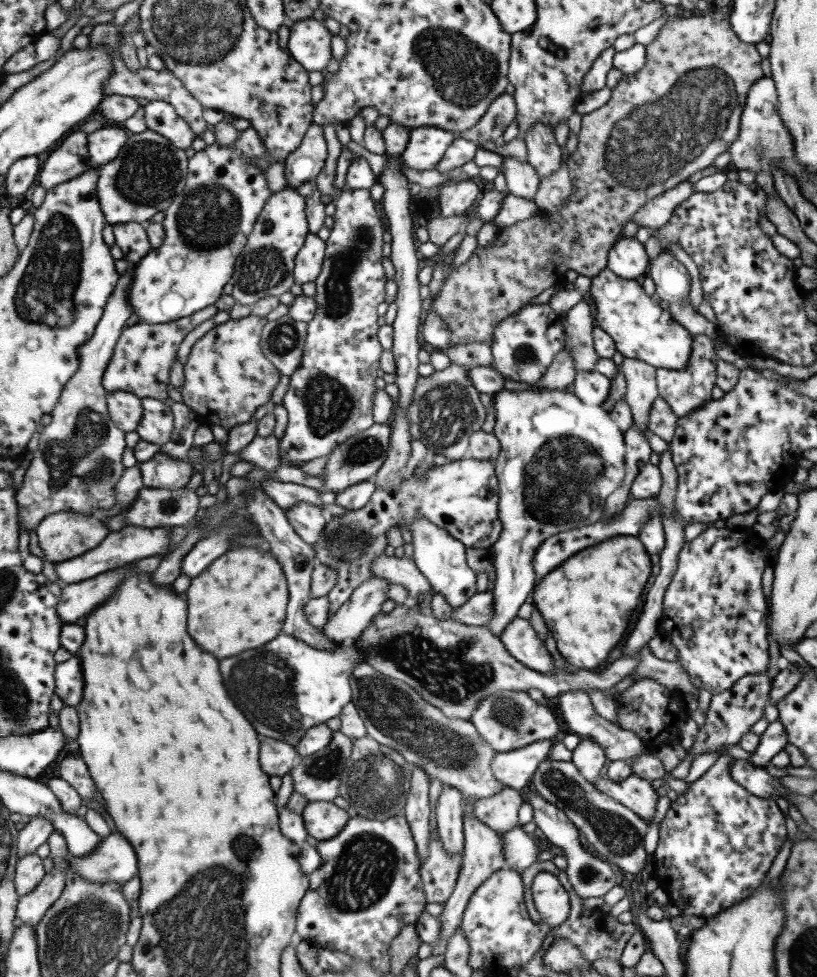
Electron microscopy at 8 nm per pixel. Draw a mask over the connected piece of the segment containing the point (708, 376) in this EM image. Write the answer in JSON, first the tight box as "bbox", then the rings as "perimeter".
{"bbox":[655,334,716,416],"perimeter":[[[704,334],[691,335],[691,346],[689,358],[682,369],[669,370],[665,368],[655,369],[656,391],[675,413],[675,416],[687,416],[704,402],[711,400],[711,388],[714,386],[716,377],[716,356],[714,344],[708,336]]]}

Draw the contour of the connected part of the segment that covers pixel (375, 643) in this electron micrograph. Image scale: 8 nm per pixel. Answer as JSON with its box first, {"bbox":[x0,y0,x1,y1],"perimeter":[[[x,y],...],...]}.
{"bbox":[354,603,639,721],"perimeter":[[[406,603],[396,604],[387,615],[380,612],[363,635],[354,640],[354,646],[367,654],[367,662],[381,674],[407,684],[427,704],[439,708],[443,716],[465,721],[471,718],[483,698],[497,690],[526,692],[534,688],[548,700],[556,699],[569,690],[587,692],[587,689],[597,689],[603,692],[628,677],[639,664],[637,654],[615,658],[599,673],[579,669],[570,674],[561,671],[539,674],[513,659],[485,625],[461,624],[451,618],[437,620]]]}

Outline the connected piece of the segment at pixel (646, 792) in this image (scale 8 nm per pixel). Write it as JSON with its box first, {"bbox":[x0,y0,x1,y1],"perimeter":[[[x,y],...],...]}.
{"bbox":[593,773,658,824],"perimeter":[[[601,773],[597,775],[593,785],[599,792],[605,793],[609,798],[620,802],[625,808],[633,811],[647,824],[652,822],[658,796],[655,793],[656,790],[653,790],[647,780],[630,775],[624,780],[613,782]]]}

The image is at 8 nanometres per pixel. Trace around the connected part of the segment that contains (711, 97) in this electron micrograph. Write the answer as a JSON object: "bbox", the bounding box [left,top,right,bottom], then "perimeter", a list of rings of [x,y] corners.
{"bbox":[427,12,763,346],"perimeter":[[[707,12],[707,15],[704,16],[698,14],[688,18],[677,18],[675,15],[669,16],[644,51],[645,64],[636,73],[624,74],[618,84],[611,90],[610,98],[602,107],[582,115],[580,130],[576,135],[578,140],[576,150],[573,153],[569,153],[569,157],[565,160],[569,183],[573,187],[573,194],[567,198],[567,202],[565,202],[562,210],[558,213],[547,213],[544,210],[538,209],[527,220],[521,220],[521,222],[511,224],[511,226],[501,227],[495,242],[491,242],[491,244],[487,244],[485,247],[477,245],[463,264],[448,271],[447,277],[442,282],[439,294],[437,294],[433,302],[430,302],[430,307],[427,311],[433,311],[447,325],[447,328],[450,330],[450,346],[490,340],[493,329],[501,320],[523,308],[523,306],[529,305],[532,298],[541,294],[546,288],[558,283],[557,274],[563,275],[567,270],[574,270],[581,276],[595,276],[601,269],[606,267],[606,254],[611,246],[619,240],[623,223],[627,223],[647,200],[660,196],[663,192],[679,184],[679,182],[687,181],[695,172],[702,171],[711,166],[713,160],[719,157],[721,152],[725,152],[729,145],[737,138],[744,98],[749,87],[758,78],[763,77],[759,68],[759,62],[761,62],[762,57],[755,50],[754,44],[741,42],[735,36],[735,33],[731,30],[727,14],[721,14],[721,12],[708,14]]]}

